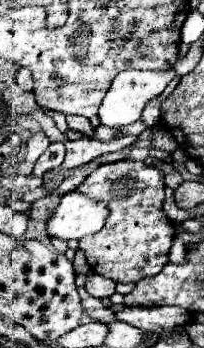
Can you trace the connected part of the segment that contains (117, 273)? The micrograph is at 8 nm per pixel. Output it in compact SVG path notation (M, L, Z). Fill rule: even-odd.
M113 162L95 168L85 182L75 190L91 200L105 202L109 208L105 226L93 234L79 240L79 248L85 252L87 262L95 274L101 274L105 278L111 278L115 282L139 282L141 278L155 276L161 272L161 268L167 264L167 254L175 236L175 224L165 216L163 212L163 200L165 200L165 174L159 168L145 166L143 162Z

